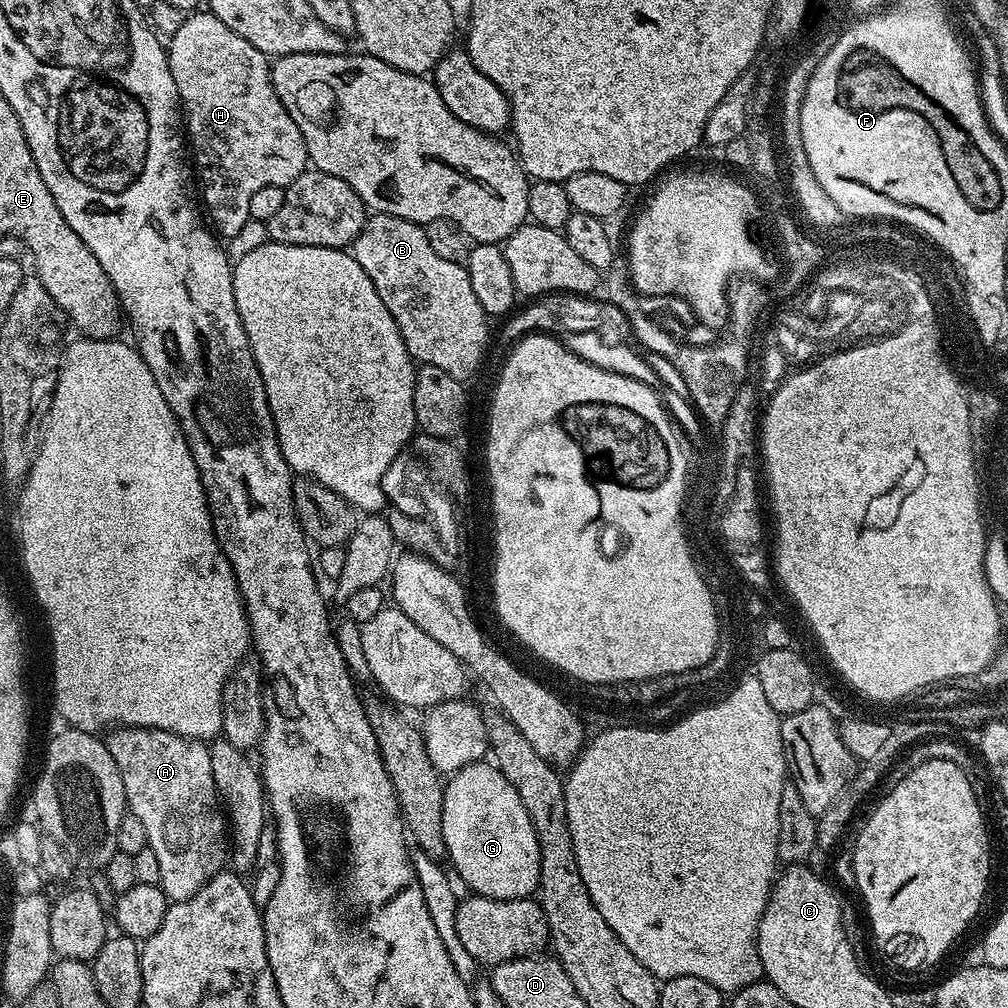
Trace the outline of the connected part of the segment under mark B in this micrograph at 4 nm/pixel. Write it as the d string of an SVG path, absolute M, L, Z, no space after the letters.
M377 212L365 219L364 229L350 246L350 254L358 266L366 270L370 282L374 282L374 290L378 290L378 298L386 302L386 310L390 310L394 322L398 322L398 330L413 361L438 366L438 370L446 370L450 378L459 380L475 368L484 347L485 327L490 318L474 295L467 267L461 261L459 264L456 260L447 260L442 253L436 252L424 232L427 231L414 222Z

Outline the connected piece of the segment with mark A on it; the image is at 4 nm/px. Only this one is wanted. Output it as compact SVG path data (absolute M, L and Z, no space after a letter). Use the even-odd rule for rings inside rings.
M125 727L109 731L106 743L122 778L127 811L134 813L142 826L146 826L148 847L158 854L158 867L162 870L160 889L172 902L198 894L210 878L225 871L230 856L226 812L216 794L214 770L210 770L209 745L202 740L187 740L185 736L157 728Z

